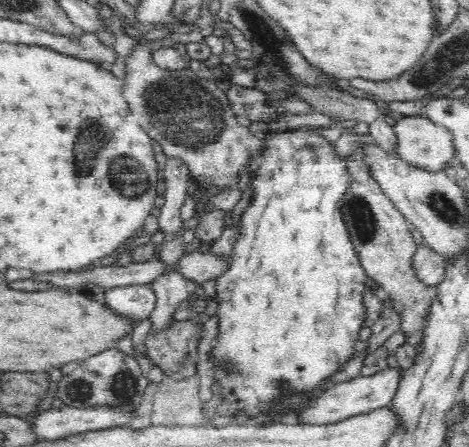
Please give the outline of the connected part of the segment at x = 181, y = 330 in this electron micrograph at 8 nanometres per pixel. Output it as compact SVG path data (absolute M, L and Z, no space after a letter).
M181 320L160 338L146 339L149 357L174 381L186 381L198 374L200 339L204 337L204 321Z

